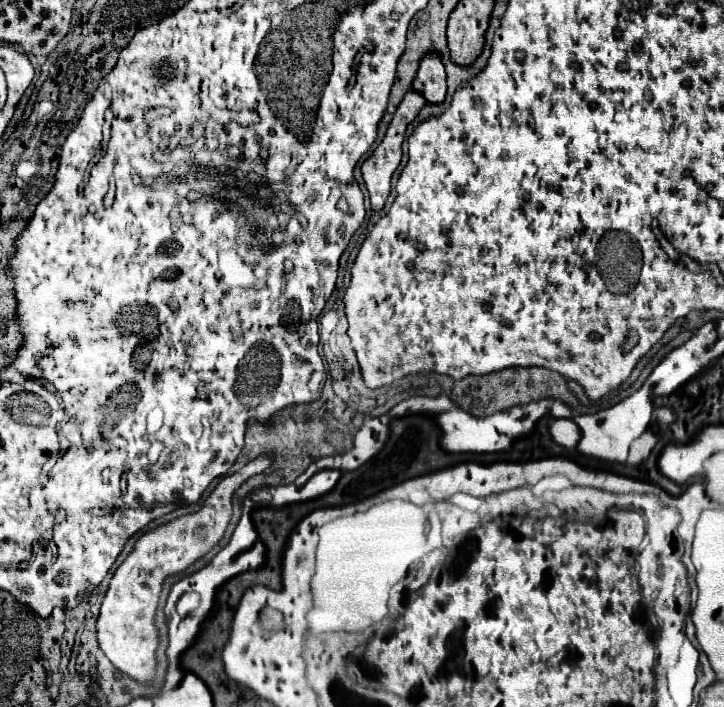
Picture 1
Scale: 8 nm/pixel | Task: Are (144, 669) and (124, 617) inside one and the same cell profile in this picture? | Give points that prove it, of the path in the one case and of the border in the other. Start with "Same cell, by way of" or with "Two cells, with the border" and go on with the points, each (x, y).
Same cell, by way of (143, 670), (121, 642)

